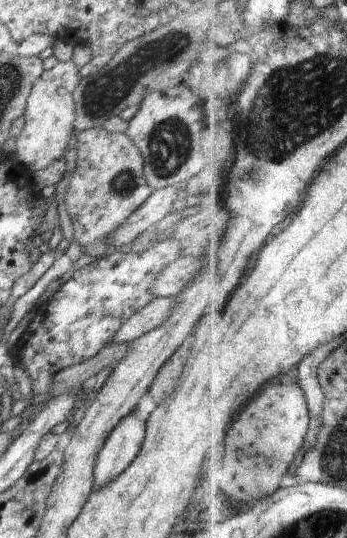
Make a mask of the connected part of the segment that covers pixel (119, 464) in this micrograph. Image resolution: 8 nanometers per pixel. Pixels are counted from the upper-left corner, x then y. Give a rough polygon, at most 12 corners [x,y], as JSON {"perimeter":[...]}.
{"perimeter":[[122,417],[97,454],[94,485],[137,457],[146,422]]}

